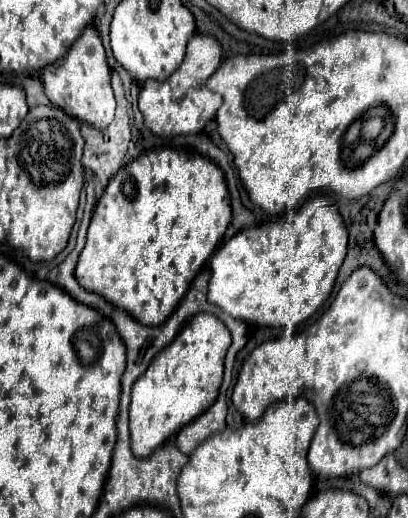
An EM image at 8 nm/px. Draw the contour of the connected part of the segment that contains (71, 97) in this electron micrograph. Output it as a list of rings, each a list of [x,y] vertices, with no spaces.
[[[88,26],[82,32],[82,36],[74,42],[66,56],[42,70],[42,82],[48,100],[64,110],[68,116],[74,116],[98,130],[104,130],[110,120],[114,120],[116,100],[110,88],[110,66],[106,62],[104,46],[94,26]]]

